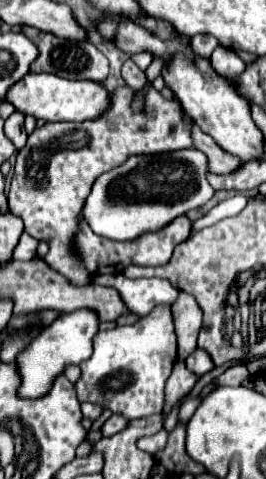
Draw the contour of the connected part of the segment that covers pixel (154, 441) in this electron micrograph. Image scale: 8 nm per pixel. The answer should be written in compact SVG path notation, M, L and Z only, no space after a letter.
M161 429L159 433L155 433L155 435L151 435L151 437L139 439L137 447L139 447L141 451L147 451L147 453L155 455L155 453L159 453L159 451L167 445L167 435L169 435L169 433L167 433L165 429Z

